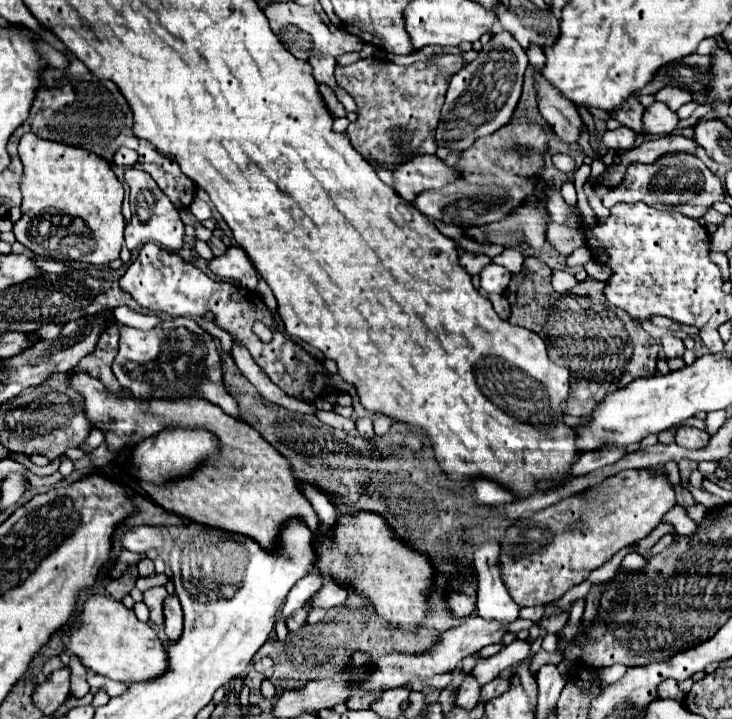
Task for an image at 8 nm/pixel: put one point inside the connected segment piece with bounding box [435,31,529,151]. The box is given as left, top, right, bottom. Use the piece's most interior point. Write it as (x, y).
(481, 97)

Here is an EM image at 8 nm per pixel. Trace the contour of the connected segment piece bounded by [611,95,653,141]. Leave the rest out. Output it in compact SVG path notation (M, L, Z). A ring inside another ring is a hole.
M631 97L631 101L627 101L627 105L623 109L619 109L619 113L611 113L611 117L615 117L621 125L633 129L641 141L647 141L651 139L653 135L645 133L643 129L643 113L645 113L645 107L639 103L639 97Z

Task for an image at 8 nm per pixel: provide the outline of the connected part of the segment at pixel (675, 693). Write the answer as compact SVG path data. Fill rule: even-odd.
M667 679L667 681L663 681L663 685L659 685L659 697L661 697L661 699L675 699L675 701L683 701L685 693L679 689L677 681Z

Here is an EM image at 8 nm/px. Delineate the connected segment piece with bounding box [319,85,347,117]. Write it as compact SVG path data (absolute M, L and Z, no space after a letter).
M319 85L319 91L321 91L321 95L323 95L323 99L325 99L325 105L327 105L327 109L329 109L329 113L331 113L333 117L345 117L345 115L347 115L345 107L335 99L333 91L329 91L325 85Z

